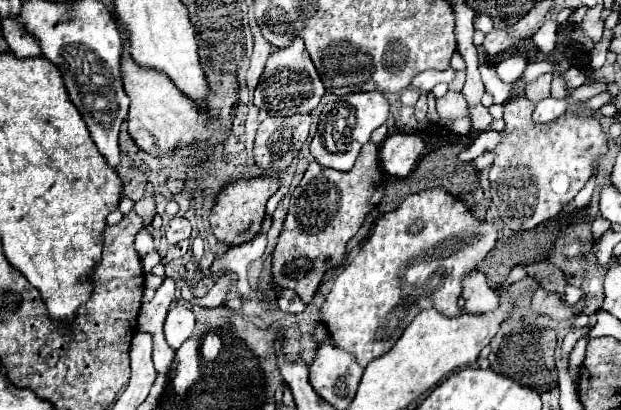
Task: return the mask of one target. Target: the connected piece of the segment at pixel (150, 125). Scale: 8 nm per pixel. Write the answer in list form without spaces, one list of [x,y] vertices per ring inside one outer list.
[[[128,39],[124,41],[120,71],[122,71],[124,91],[130,97],[130,111],[126,119],[128,133],[142,151],[158,157],[158,155],[164,155],[166,151],[196,143],[196,149],[194,149],[196,155],[188,159],[188,165],[196,167],[208,159],[214,145],[222,143],[228,137],[228,133],[222,129],[222,123],[212,115],[208,115],[206,109],[196,107],[196,103],[190,103],[190,99],[172,83],[170,77],[166,77],[162,71],[140,67],[128,51]]]

